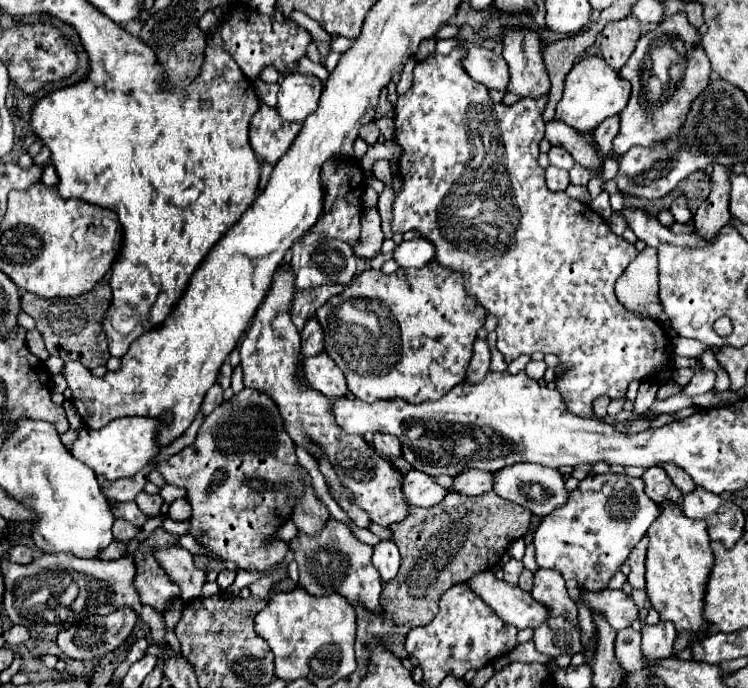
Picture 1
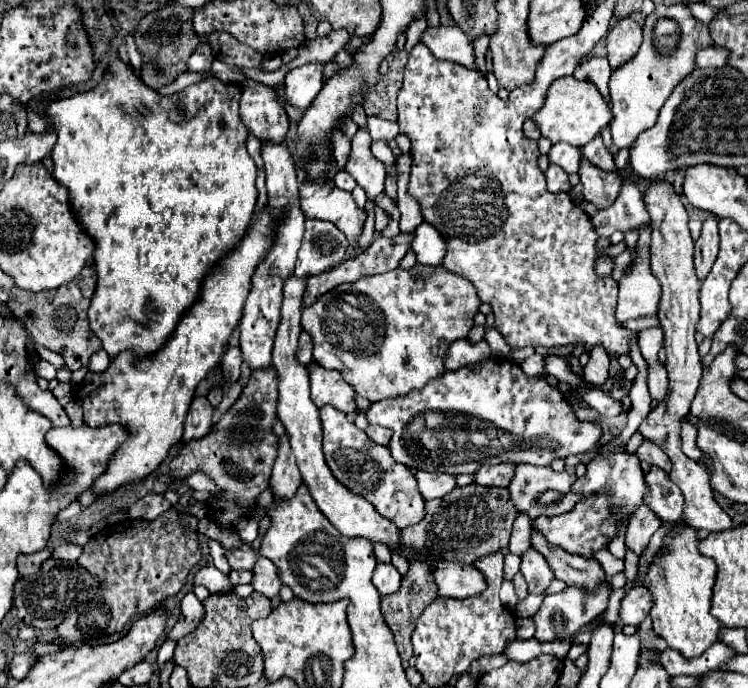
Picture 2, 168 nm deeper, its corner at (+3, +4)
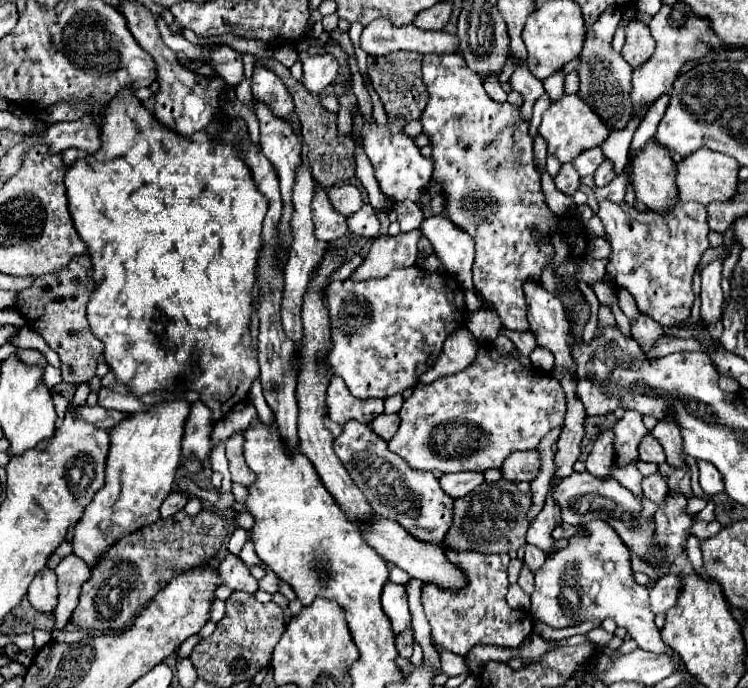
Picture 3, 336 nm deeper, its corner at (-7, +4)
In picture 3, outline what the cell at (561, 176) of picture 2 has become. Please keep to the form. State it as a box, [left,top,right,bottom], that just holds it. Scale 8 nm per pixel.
[554,164,580,196]

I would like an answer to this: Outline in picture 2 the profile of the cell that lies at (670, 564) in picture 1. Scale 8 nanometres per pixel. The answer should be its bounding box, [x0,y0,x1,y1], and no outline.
[646,526,722,658]

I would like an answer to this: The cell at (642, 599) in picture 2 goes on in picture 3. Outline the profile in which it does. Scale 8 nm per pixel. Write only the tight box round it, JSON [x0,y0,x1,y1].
[650,574,680,614]

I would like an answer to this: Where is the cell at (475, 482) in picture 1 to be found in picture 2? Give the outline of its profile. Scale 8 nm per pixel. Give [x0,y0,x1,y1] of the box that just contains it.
[476,462,516,486]

